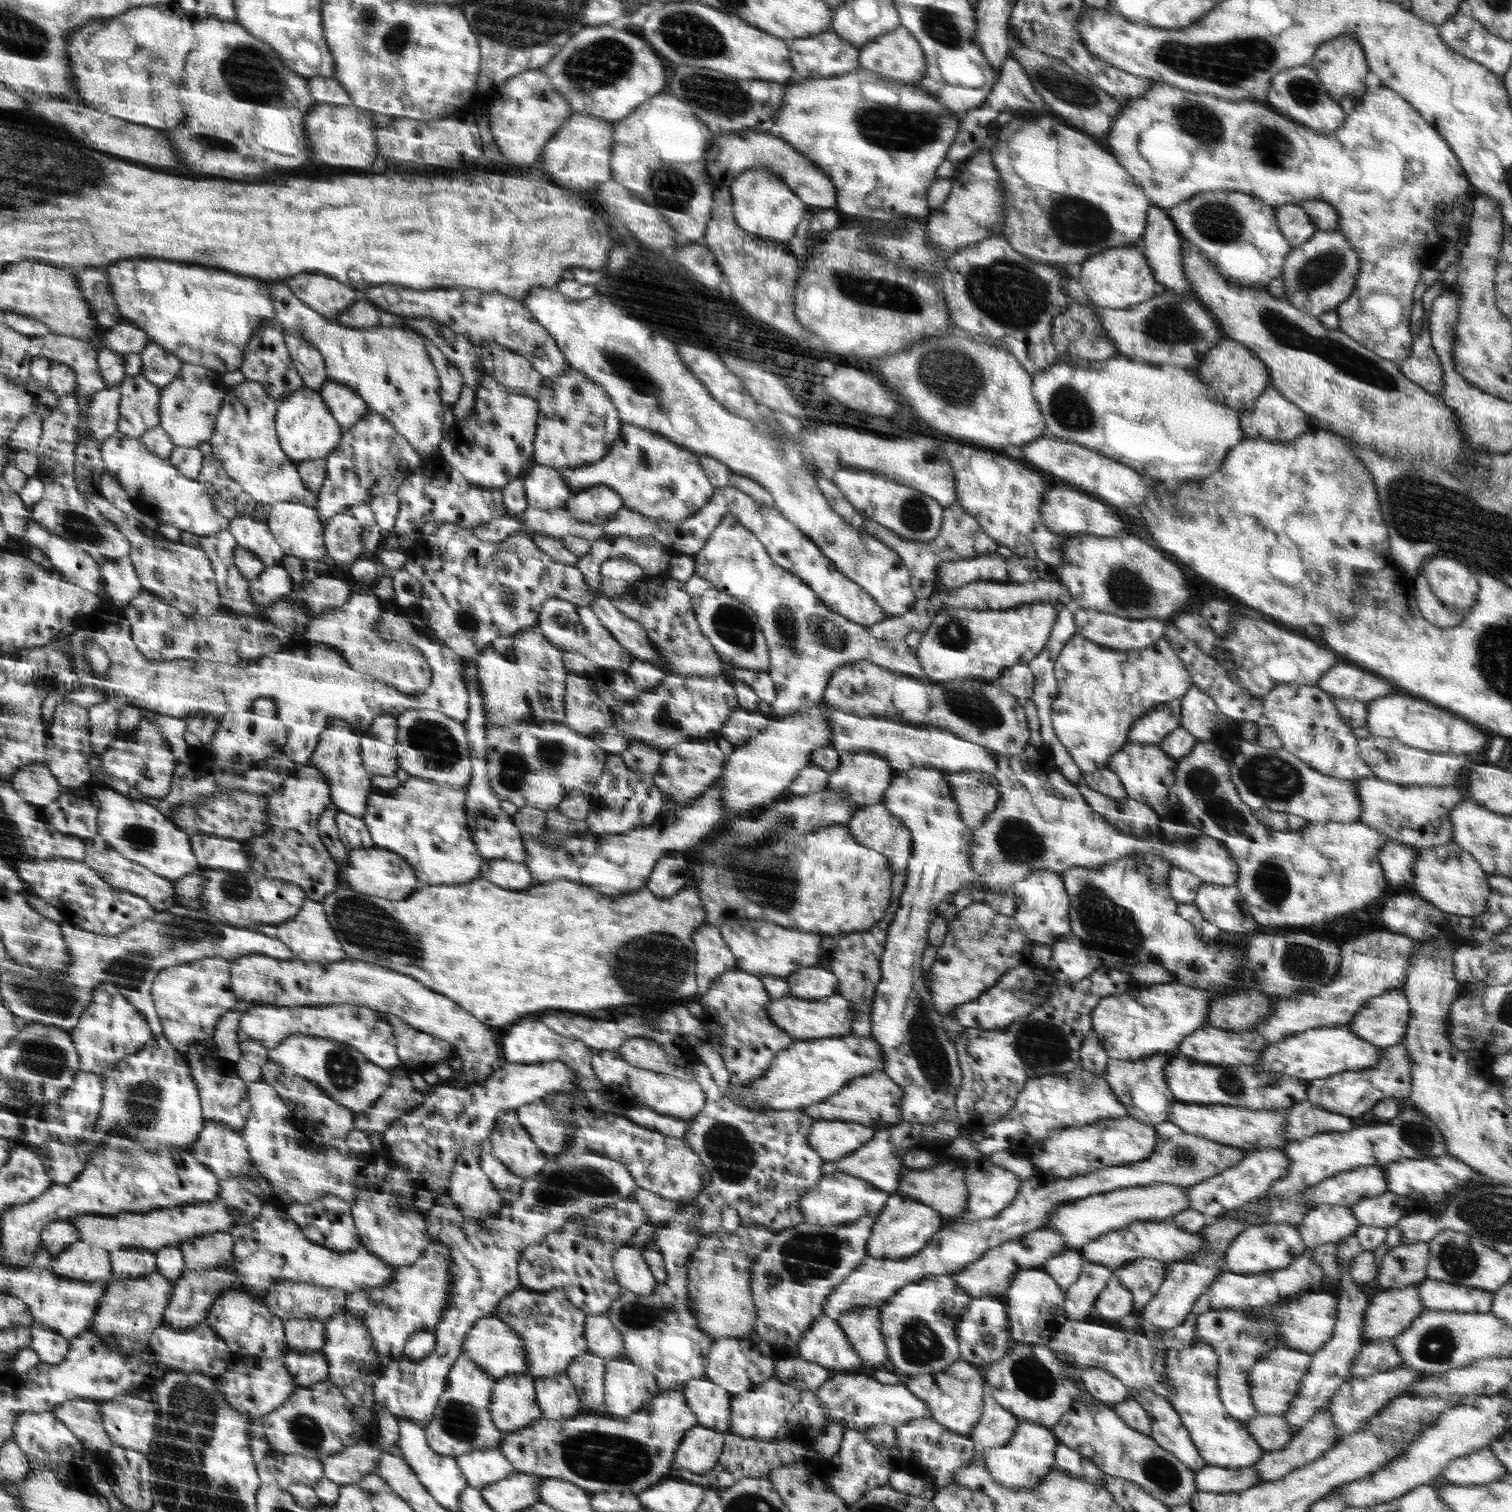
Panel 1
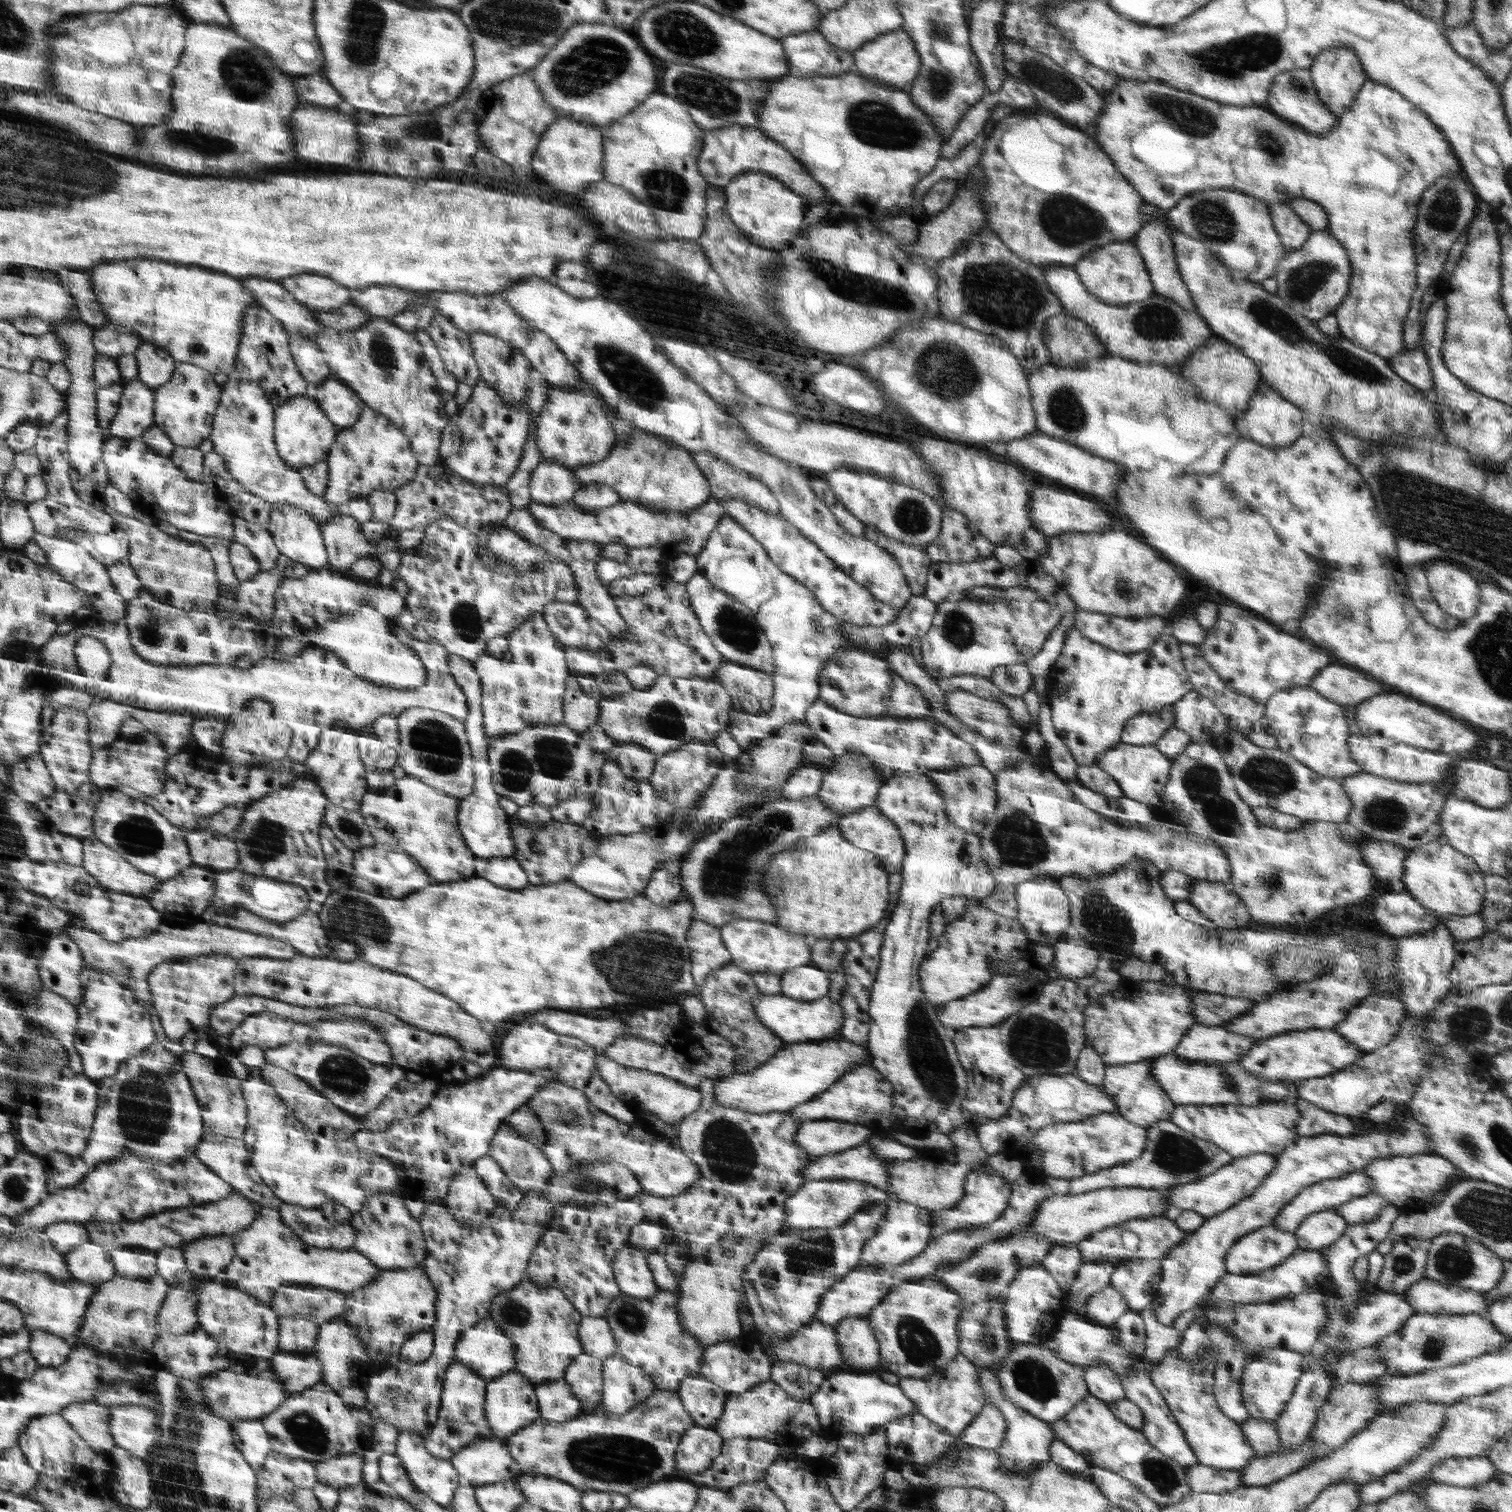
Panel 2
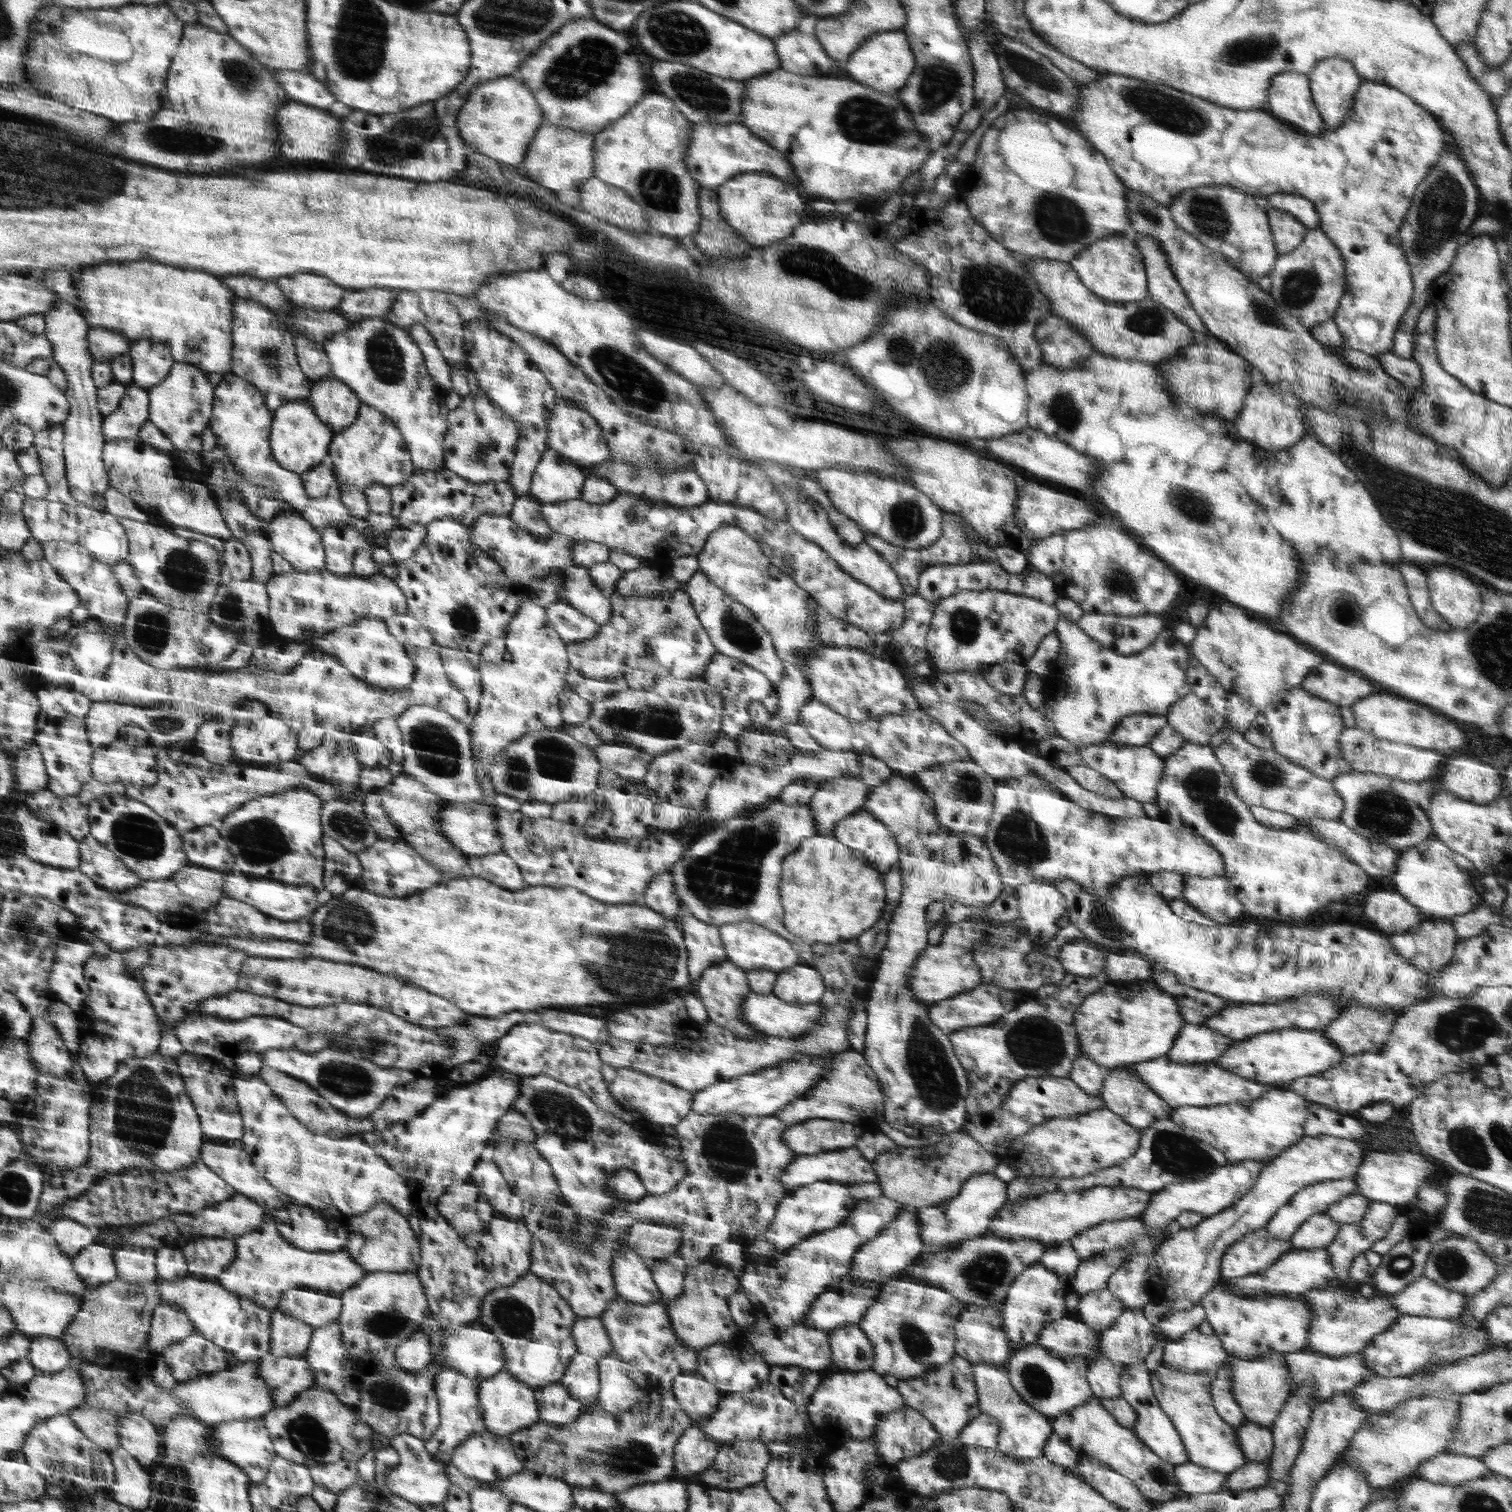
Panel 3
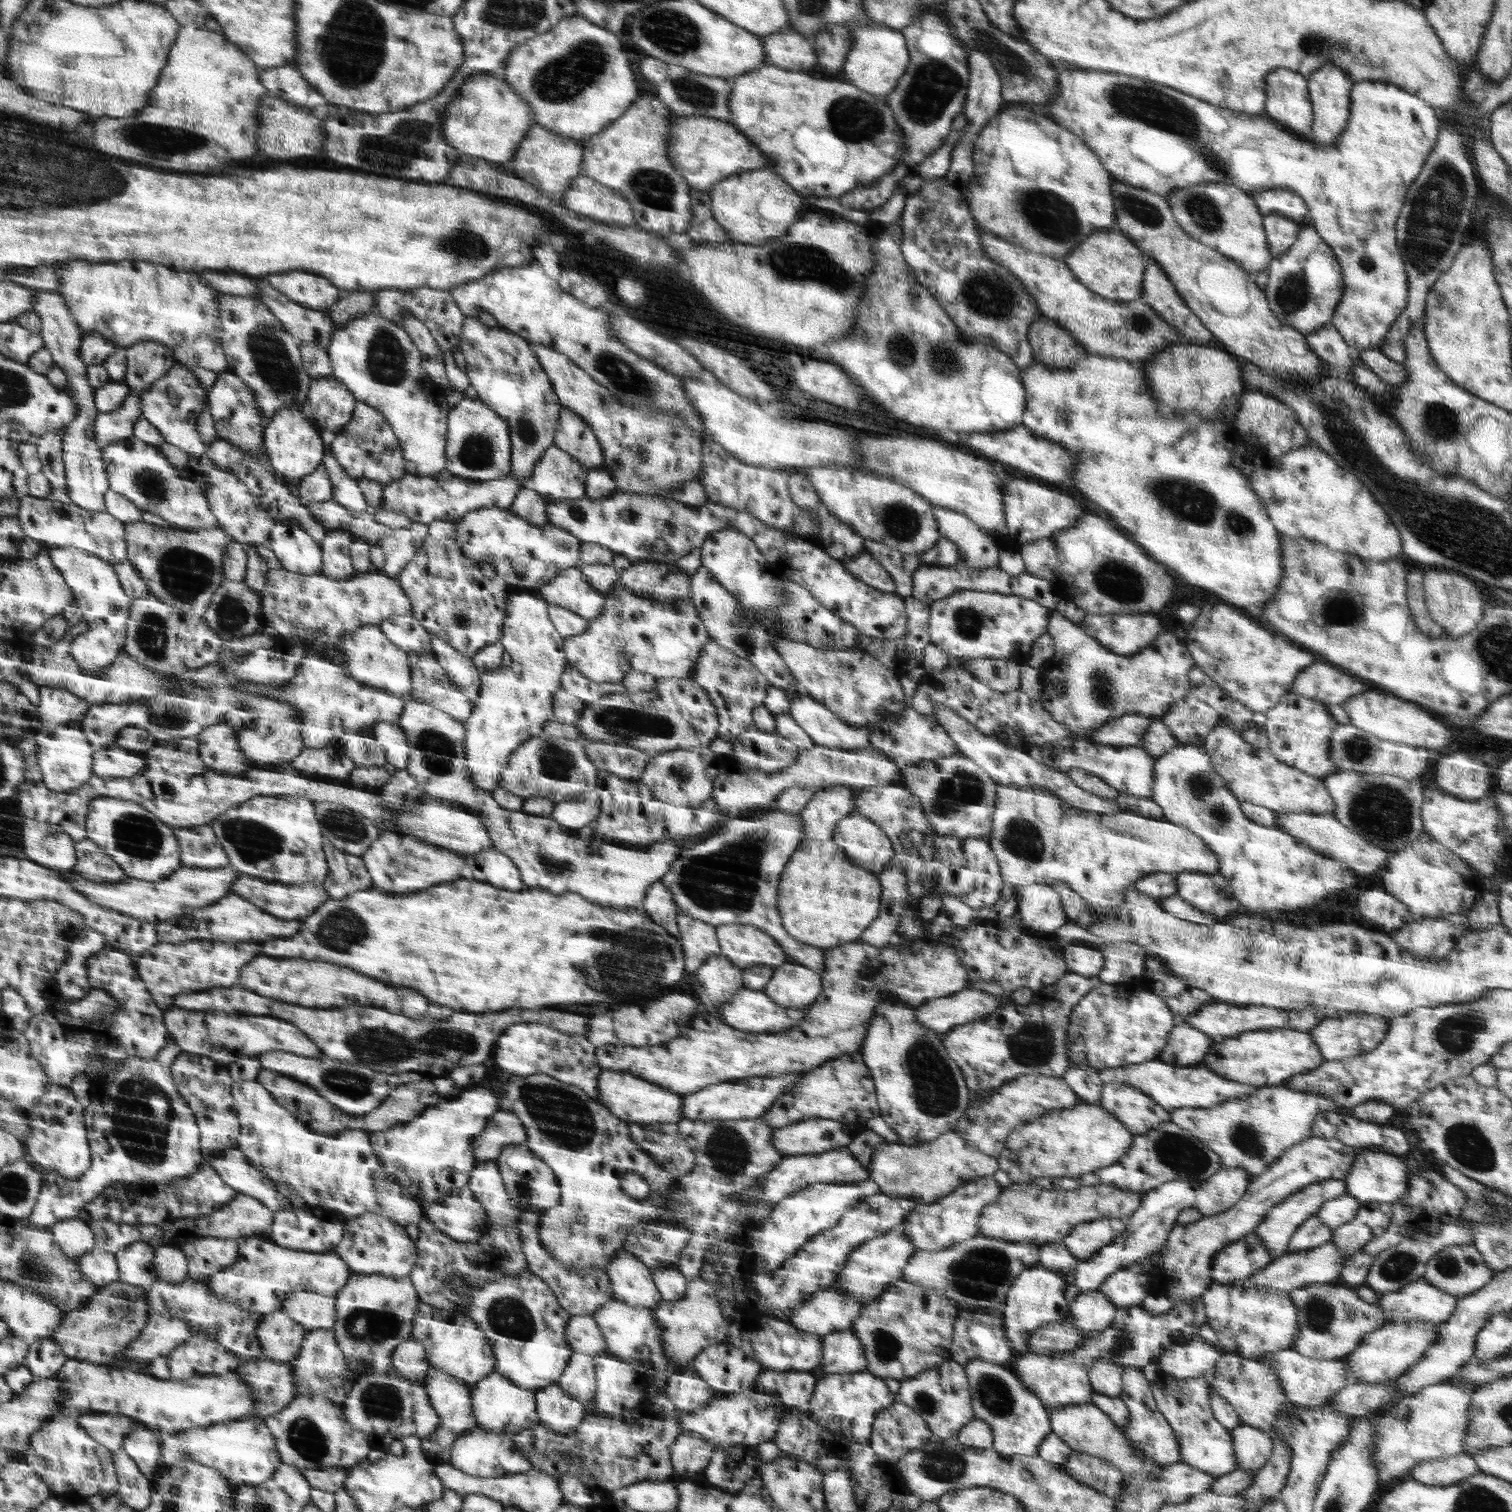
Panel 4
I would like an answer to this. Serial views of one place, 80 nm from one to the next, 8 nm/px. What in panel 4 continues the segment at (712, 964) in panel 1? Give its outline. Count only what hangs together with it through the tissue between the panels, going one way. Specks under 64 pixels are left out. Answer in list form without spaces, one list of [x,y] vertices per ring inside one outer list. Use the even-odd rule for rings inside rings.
[[[679,913],[679,941],[686,952],[687,969],[693,978],[695,970],[711,956],[721,954],[715,927],[703,920]]]

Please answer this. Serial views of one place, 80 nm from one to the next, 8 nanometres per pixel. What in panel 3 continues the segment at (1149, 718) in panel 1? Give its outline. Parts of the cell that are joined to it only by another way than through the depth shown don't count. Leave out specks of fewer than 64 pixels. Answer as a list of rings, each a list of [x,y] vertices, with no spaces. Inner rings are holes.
[[[1132,715],[1122,718],[1118,728],[1112,733],[1110,743],[1116,746],[1131,745],[1132,747],[1147,746],[1152,737],[1160,732],[1160,728],[1168,726],[1164,715]]]

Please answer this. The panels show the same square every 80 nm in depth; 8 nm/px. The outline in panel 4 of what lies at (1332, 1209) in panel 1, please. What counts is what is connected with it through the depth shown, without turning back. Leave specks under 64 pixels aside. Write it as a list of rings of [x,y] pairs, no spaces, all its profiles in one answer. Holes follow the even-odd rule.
[[[1315,1215],[1306,1220],[1294,1232],[1288,1244],[1288,1252],[1308,1251],[1311,1248],[1322,1246],[1332,1241],[1334,1231],[1326,1227]]]

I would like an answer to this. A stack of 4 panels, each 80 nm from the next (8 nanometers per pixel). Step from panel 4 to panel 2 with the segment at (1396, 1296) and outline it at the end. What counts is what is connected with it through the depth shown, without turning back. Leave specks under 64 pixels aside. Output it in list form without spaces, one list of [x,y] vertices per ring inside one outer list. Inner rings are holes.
[[[1420,1279],[1404,1293],[1404,1300],[1416,1313],[1483,1314],[1488,1308],[1480,1291],[1452,1287],[1432,1279]]]

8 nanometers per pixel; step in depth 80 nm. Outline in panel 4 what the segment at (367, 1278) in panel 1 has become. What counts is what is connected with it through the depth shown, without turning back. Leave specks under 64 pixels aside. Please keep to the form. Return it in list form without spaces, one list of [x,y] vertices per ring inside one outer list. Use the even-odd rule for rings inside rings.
[[[266,1231],[249,1238],[241,1237],[238,1240],[240,1253],[235,1264],[202,1283],[217,1296],[222,1296],[224,1302],[239,1304],[246,1310],[267,1315],[280,1310],[290,1292],[315,1292],[322,1296],[336,1297],[356,1274],[333,1251],[310,1252],[282,1248],[271,1241],[270,1234],[272,1232]]]

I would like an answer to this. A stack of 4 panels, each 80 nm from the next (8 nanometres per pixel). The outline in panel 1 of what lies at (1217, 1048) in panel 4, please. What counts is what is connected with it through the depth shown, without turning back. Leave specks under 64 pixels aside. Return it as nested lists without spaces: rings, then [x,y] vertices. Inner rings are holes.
[[[1335,1025],[1328,1027],[1311,1028],[1300,1034],[1292,1035],[1286,1039],[1279,1040],[1276,1044],[1269,1043],[1259,1056],[1259,1069],[1264,1072],[1283,1072],[1288,1076],[1296,1076],[1306,1081],[1323,1079],[1346,1071],[1362,1071],[1374,1068],[1383,1057],[1383,1047],[1372,1046],[1355,1032],[1351,1031],[1349,1025]]]

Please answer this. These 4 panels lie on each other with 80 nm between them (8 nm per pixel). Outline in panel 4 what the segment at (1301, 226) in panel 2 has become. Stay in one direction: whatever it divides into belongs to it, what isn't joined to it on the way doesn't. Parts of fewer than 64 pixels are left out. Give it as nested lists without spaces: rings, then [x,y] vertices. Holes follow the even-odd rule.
[[[1270,214],[1263,216],[1263,229],[1268,238],[1270,256],[1276,259],[1285,254],[1298,240],[1302,224],[1294,222],[1282,215]]]

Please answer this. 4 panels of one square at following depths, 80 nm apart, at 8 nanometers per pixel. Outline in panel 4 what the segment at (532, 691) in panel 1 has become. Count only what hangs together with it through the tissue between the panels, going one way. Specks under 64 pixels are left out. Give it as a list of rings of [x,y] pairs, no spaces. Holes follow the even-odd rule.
[[[530,593],[509,596],[499,641],[510,654],[512,663],[480,673],[481,685],[474,711],[463,722],[467,730],[468,779],[484,791],[498,789],[500,774],[512,753],[531,737],[543,733],[544,724],[556,721],[552,714],[553,694],[560,688],[560,676],[569,662],[564,652],[564,637],[555,629],[547,608],[542,597]]]

